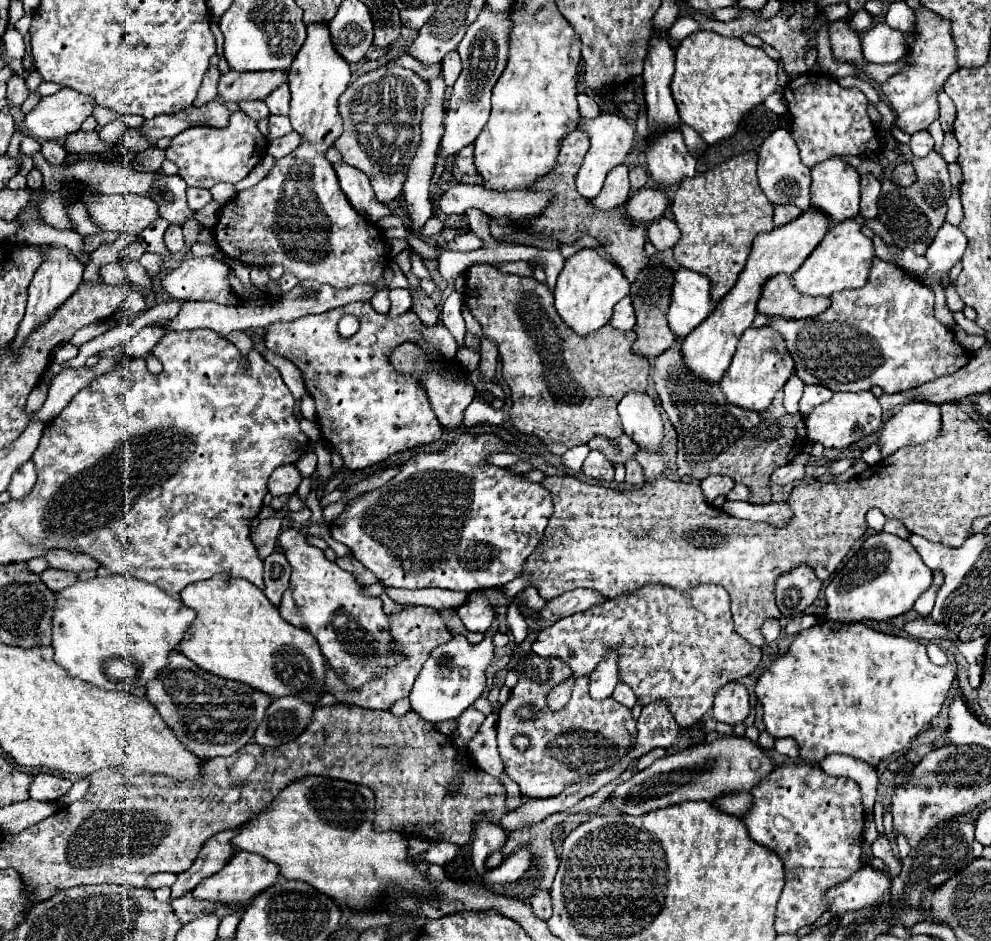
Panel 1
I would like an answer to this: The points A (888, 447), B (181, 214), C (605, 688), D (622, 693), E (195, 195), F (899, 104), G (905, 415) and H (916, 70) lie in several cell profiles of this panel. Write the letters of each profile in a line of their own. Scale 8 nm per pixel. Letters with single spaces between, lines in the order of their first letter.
A G
B
C
D
E
F H

